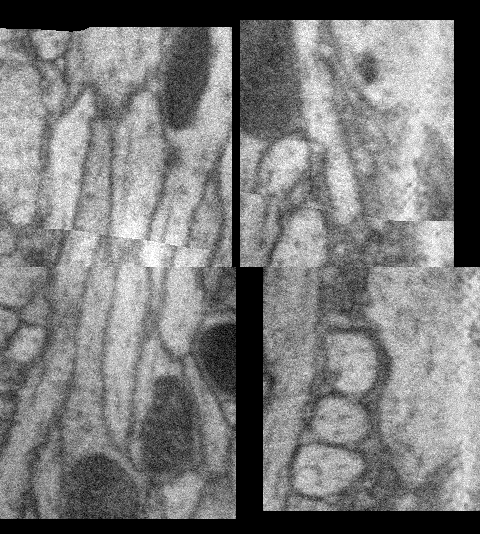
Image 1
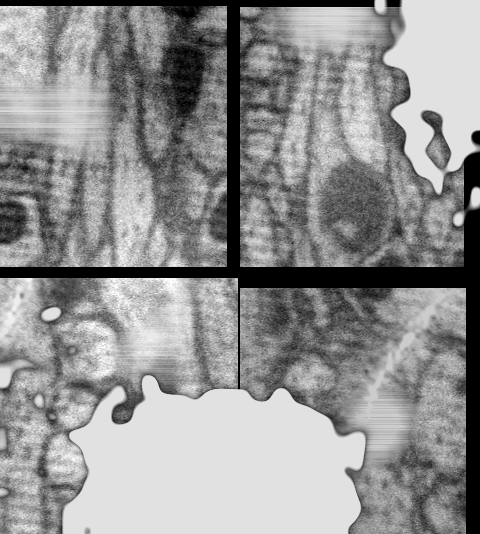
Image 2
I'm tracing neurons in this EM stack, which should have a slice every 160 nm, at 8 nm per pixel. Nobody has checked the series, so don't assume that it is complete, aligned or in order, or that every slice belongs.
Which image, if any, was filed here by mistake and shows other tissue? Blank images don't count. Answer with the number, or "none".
none

